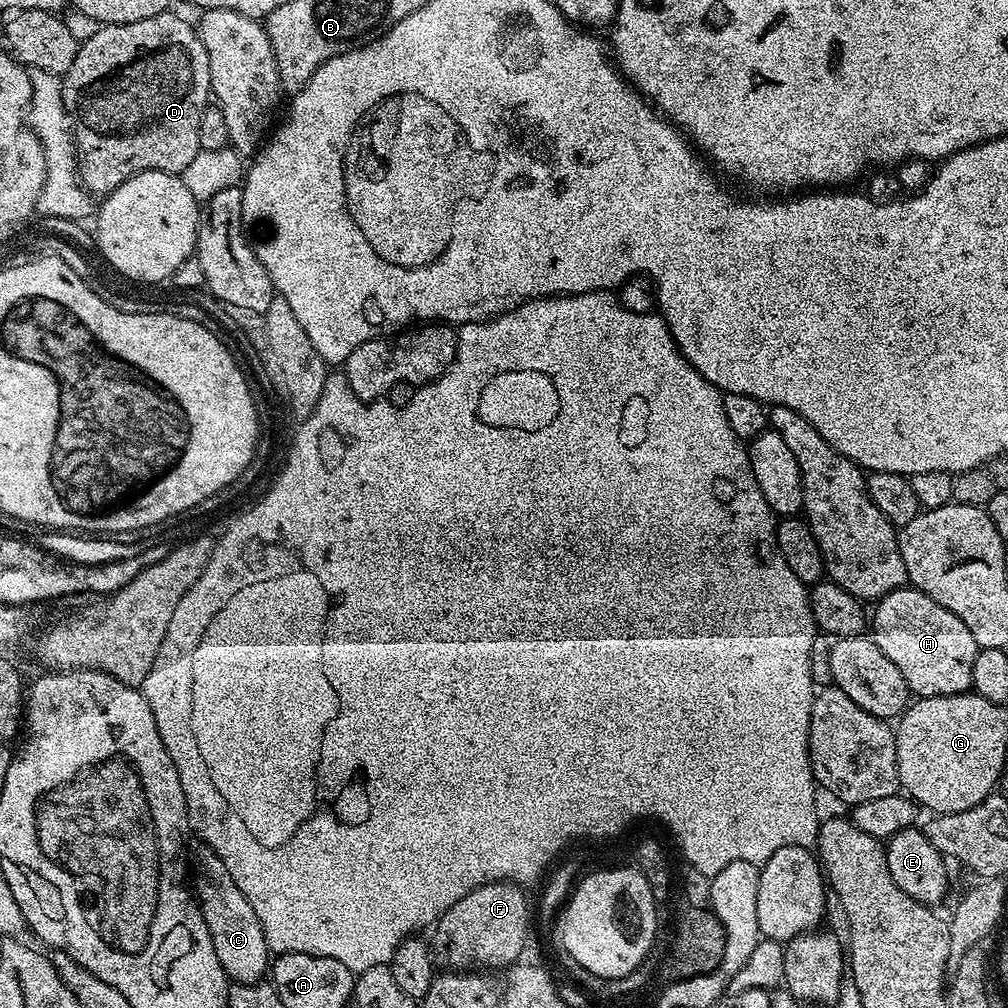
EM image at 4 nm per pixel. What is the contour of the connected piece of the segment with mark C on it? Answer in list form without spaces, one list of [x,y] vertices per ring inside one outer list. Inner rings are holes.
[[[206,846],[197,849],[194,895],[202,910],[202,918],[206,918],[206,930],[212,935],[214,954],[218,954],[218,962],[222,962],[222,970],[229,981],[238,984],[263,981],[270,968],[270,946],[264,937],[262,922],[258,922],[254,906],[246,902],[246,894],[242,894],[234,878],[230,878],[226,862]]]

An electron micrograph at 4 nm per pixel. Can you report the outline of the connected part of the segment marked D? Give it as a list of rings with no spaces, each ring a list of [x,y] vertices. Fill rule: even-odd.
[[[169,10],[158,14],[154,18],[142,18],[142,22],[126,22],[125,24],[106,24],[97,27],[96,33],[88,41],[81,43],[76,49],[74,62],[70,62],[70,70],[63,73],[62,98],[64,109],[68,111],[68,118],[72,125],[72,138],[76,141],[76,159],[80,182],[89,193],[107,194],[112,192],[122,182],[126,182],[134,174],[158,170],[159,172],[170,172],[182,174],[190,162],[194,162],[196,155],[202,151],[198,142],[198,122],[202,122],[202,114],[210,104],[210,93],[212,83],[210,82],[210,58],[206,54],[206,46],[200,41],[199,31],[192,28],[180,16],[175,16],[175,11]]]

